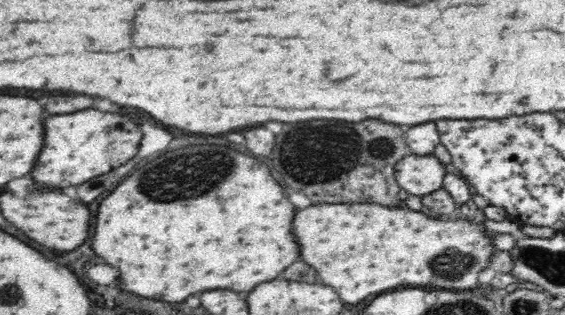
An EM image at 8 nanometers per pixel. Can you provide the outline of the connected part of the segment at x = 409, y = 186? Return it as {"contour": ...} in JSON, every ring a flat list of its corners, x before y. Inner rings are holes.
{"contour":[[409,153,394,168,395,179,401,188,414,196,424,196,443,188,444,177,448,174,445,166,435,155,413,155]]}

